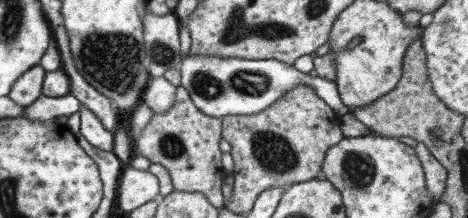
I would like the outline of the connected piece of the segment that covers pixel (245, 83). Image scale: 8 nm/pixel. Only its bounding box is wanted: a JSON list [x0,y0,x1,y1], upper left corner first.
[178,54,349,118]

